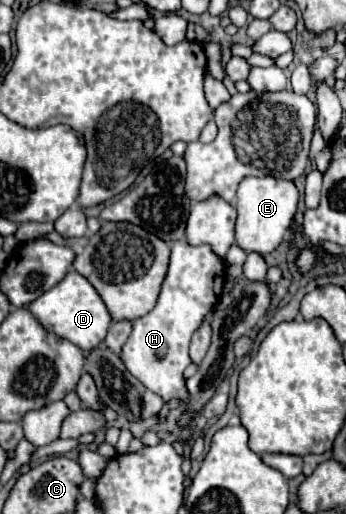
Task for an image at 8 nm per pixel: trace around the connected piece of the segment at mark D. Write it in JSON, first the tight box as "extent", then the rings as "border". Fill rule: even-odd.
{"extent":[28,270,110,350],"border":[[[70,270],[64,280],[42,294],[38,300],[34,300],[28,310],[38,318],[38,322],[56,336],[80,346],[82,350],[94,350],[98,344],[106,338],[106,332],[110,328],[110,312],[106,310],[106,304],[102,302],[100,294],[94,290],[94,286],[82,278],[76,270]]]}

